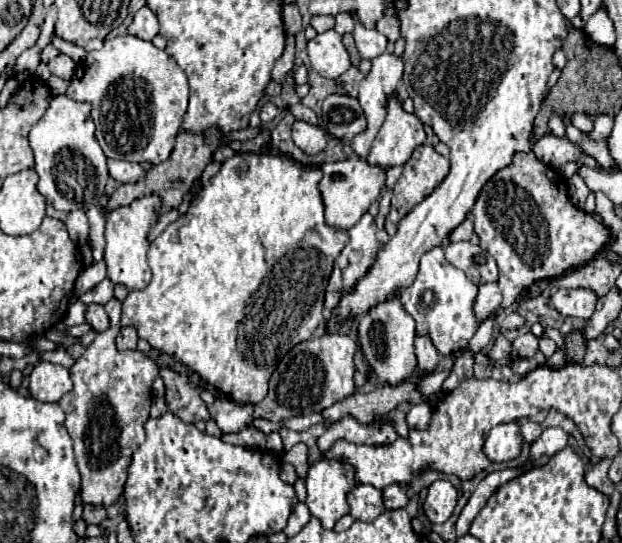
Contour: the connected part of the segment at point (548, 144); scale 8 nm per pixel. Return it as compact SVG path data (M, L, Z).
M552 132L544 134L534 146L532 146L532 152L538 156L540 162L544 162L546 166L550 168L558 168L570 160L574 162L580 162L584 166L590 166L590 168L598 168L602 170L602 166L582 150L580 144L568 140L568 138L560 138Z

